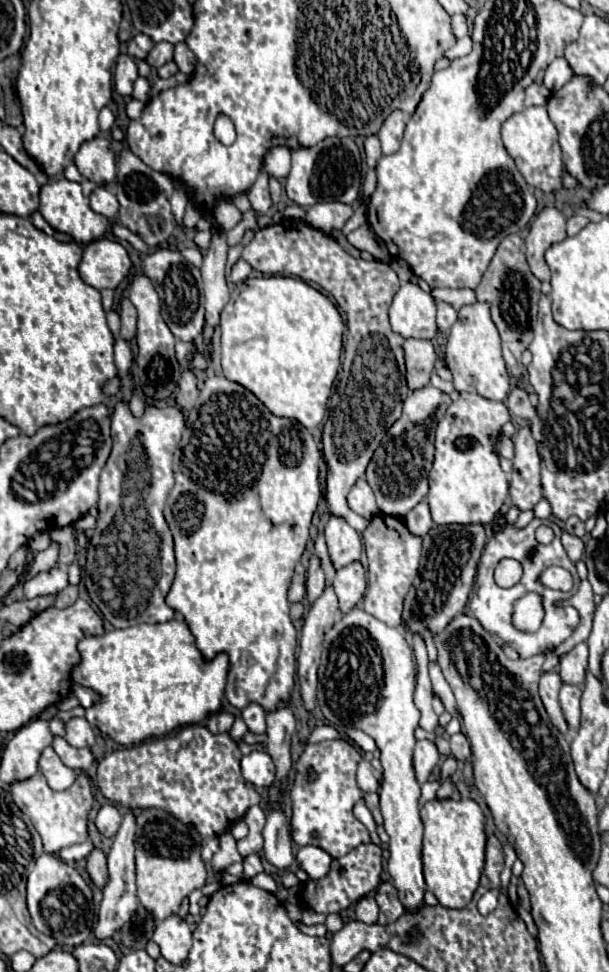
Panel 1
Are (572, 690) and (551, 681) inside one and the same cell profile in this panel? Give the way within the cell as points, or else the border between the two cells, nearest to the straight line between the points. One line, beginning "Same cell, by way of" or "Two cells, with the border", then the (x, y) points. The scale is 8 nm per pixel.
Two cells, with the border (563, 684), (560, 688), (558, 698), (563, 715), (567, 720), (567, 725), (569, 726), (571, 733)

